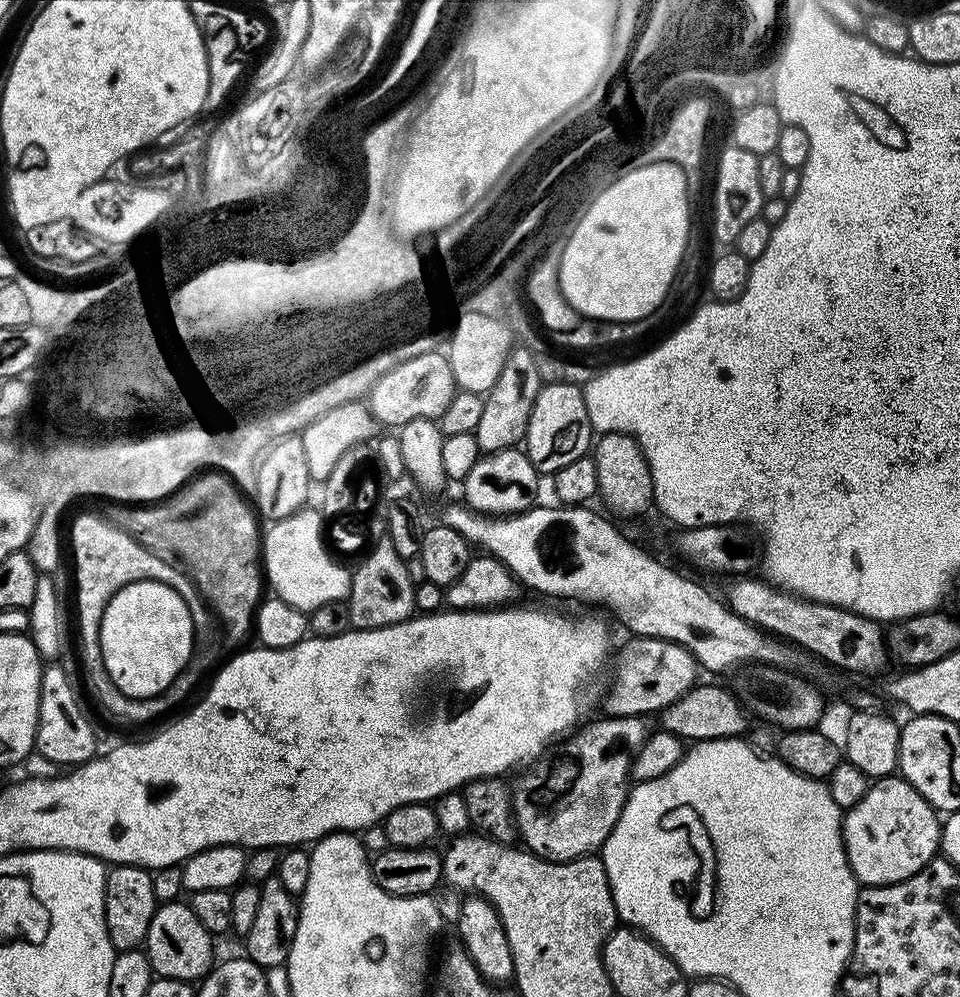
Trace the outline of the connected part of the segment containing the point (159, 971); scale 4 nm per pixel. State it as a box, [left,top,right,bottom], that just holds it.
[146,902,214,981]

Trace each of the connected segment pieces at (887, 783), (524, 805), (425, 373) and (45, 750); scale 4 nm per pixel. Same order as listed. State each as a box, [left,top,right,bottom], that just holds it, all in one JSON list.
[[842,774,942,886],[511,716,649,860],[366,350,457,426],[35,664,98,766]]

